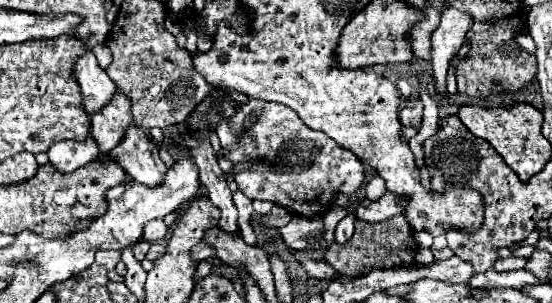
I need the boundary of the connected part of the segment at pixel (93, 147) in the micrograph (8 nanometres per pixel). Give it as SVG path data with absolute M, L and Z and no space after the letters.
M89 132L89 140L77 144L73 140L65 140L65 142L57 142L53 144L53 148L49 148L49 162L61 170L61 172L73 172L79 166L95 160L101 152L97 148L97 142L93 140L91 132Z

